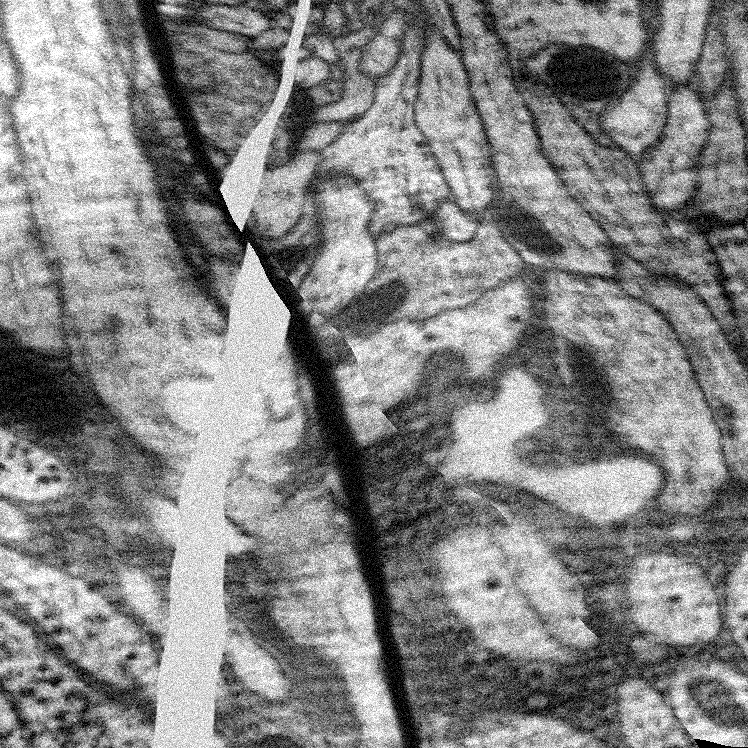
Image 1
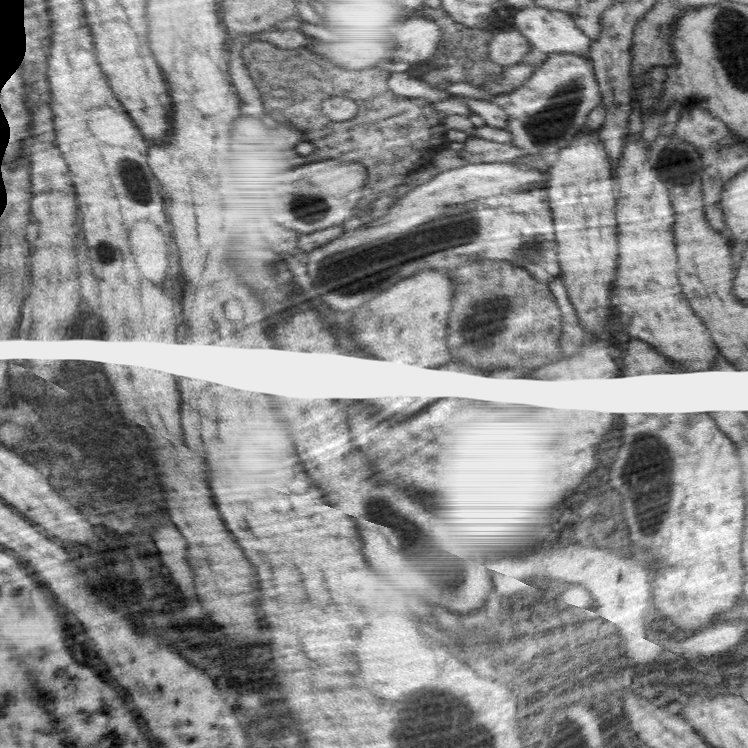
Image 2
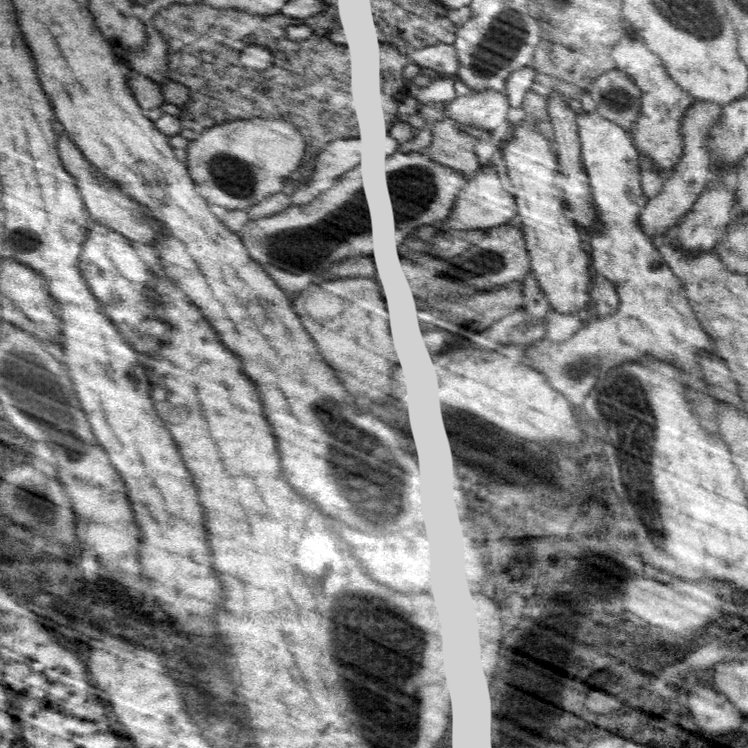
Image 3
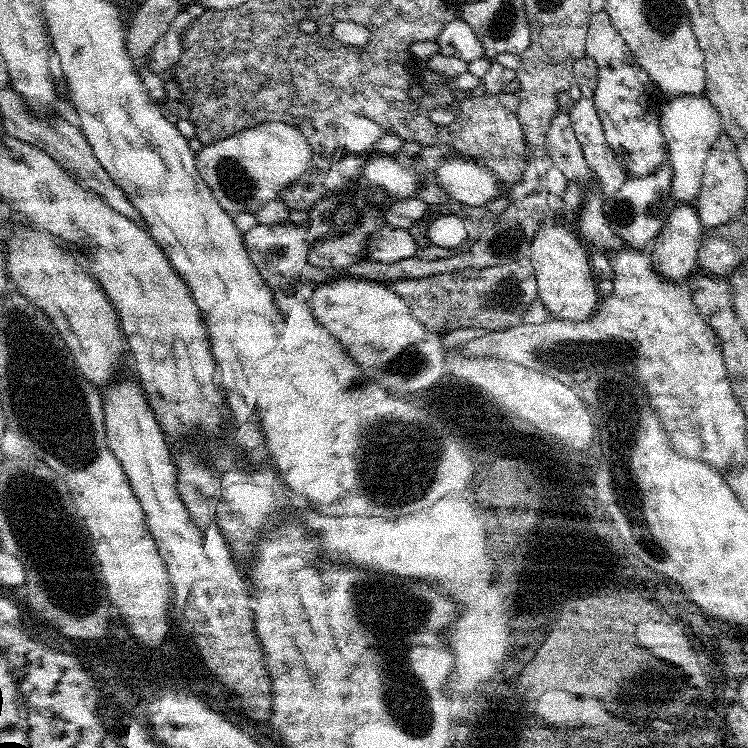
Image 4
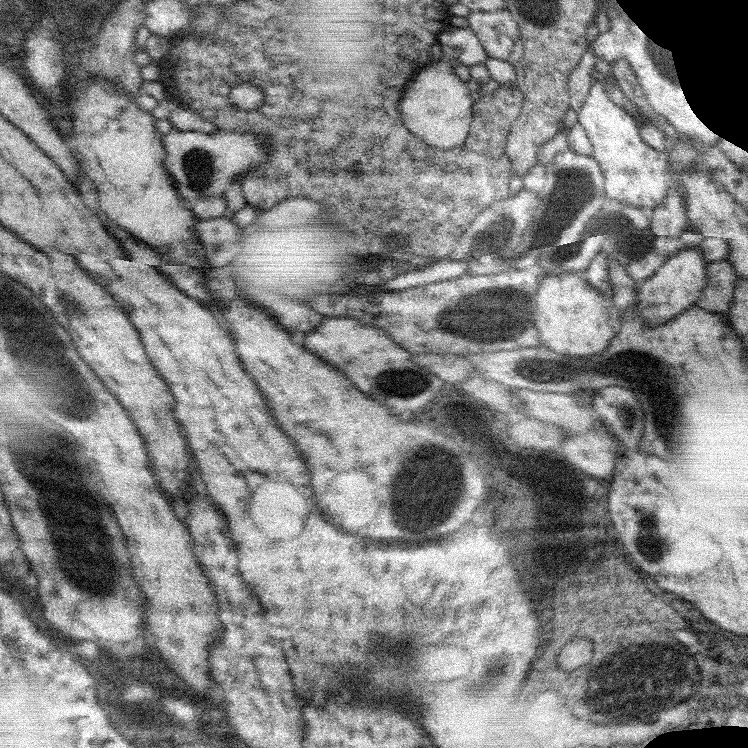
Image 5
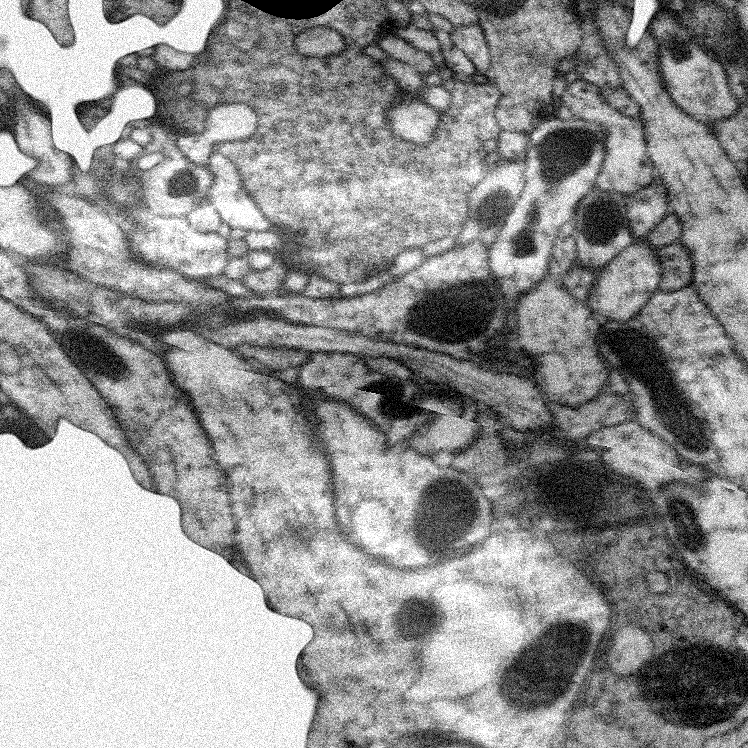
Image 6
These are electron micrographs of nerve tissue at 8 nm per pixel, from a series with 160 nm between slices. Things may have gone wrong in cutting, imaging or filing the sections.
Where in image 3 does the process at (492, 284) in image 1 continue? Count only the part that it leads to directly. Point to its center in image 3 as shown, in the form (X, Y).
(503, 257)

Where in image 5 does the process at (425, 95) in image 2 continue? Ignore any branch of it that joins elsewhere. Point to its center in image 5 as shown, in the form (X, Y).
(459, 45)

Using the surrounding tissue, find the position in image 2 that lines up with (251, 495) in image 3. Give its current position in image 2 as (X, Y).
(319, 583)

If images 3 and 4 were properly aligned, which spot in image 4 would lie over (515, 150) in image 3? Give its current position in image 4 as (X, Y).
(514, 136)

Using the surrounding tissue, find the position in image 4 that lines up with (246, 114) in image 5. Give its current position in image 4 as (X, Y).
(256, 122)

